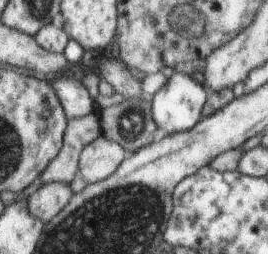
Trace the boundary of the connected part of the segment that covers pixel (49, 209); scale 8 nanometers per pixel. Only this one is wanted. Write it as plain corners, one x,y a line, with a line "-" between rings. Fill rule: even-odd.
50,182
43,184
27,198
28,209
33,216
46,223
51,221
56,214
59,214
75,194
76,192
67,183

